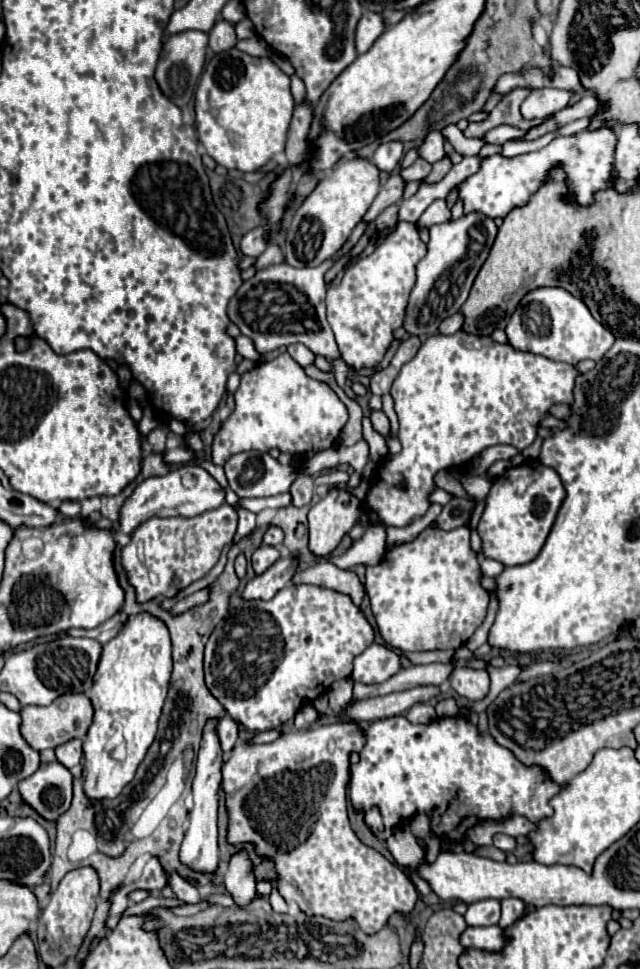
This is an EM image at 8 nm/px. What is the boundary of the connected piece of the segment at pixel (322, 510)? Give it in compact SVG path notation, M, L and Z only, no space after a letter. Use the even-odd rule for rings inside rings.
M329 490L309 510L309 550L315 556L333 552L361 514L361 500L345 490Z

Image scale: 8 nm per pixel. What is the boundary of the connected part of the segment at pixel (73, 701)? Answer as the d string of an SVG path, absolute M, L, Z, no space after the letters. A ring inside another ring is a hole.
M63 694L49 706L23 706L21 708L21 734L35 750L57 748L71 738L83 738L93 722L93 704L85 694Z

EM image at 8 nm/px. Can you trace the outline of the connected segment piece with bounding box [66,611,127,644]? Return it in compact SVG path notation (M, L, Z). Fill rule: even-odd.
M119 611L115 616L94 629L85 630L72 628L69 629L66 634L72 637L87 637L92 639L98 639L99 637L99 642L105 644L118 633L126 620L127 616L125 616L122 611Z

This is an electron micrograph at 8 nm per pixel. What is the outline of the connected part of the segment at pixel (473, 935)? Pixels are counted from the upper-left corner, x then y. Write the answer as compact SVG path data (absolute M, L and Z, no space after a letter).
M487 926L487 928L467 928L461 936L461 944L467 948L483 950L483 952L499 952L505 946L505 930L499 926Z

